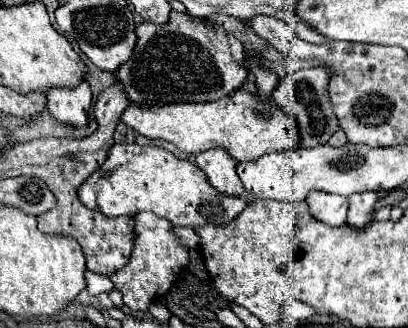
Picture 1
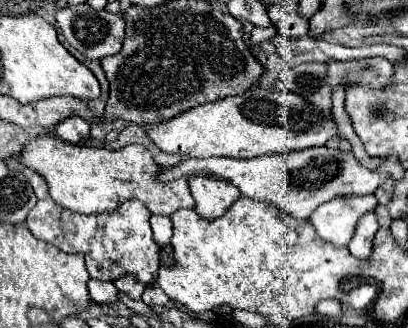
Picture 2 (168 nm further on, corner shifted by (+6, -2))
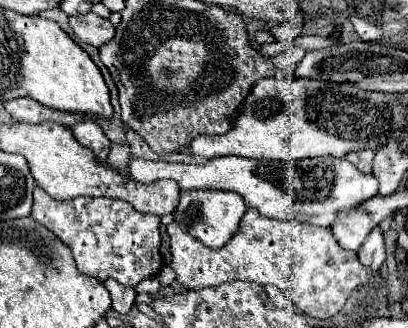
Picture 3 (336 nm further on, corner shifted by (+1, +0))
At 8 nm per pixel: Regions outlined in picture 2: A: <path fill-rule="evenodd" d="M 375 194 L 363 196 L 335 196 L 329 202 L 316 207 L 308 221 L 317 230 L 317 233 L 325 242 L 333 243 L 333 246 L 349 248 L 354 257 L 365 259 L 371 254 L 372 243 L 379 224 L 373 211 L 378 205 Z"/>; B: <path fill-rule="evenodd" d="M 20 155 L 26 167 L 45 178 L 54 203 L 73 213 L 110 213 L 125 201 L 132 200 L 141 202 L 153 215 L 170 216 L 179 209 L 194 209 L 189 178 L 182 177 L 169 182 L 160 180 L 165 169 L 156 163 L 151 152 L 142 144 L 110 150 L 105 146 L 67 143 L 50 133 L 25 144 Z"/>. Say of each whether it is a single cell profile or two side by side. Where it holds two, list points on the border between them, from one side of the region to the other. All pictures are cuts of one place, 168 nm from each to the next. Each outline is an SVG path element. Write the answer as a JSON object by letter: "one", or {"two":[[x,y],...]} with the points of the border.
{"A":{"two":[[372,212],[368,210],[356,221],[351,237],[346,245]]},"B":"one"}

